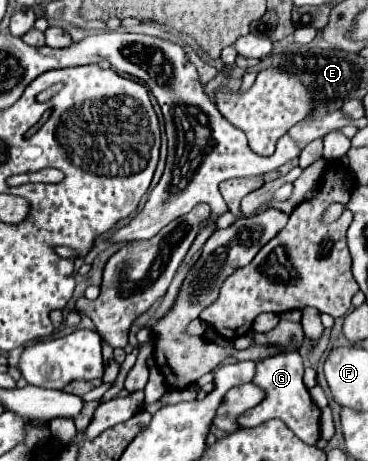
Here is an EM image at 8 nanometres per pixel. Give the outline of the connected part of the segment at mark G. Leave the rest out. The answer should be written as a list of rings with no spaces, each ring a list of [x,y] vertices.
[[[279,353],[279,355],[273,355],[273,357],[265,357],[265,359],[259,359],[257,361],[257,367],[255,367],[255,377],[253,377],[253,383],[257,383],[257,387],[265,393],[265,399],[245,411],[241,417],[239,417],[239,425],[241,427],[257,427],[261,423],[265,423],[267,419],[281,419],[301,441],[309,443],[309,445],[315,445],[317,439],[319,439],[319,407],[311,401],[309,393],[307,393],[307,387],[303,385],[303,359],[299,353]]]

